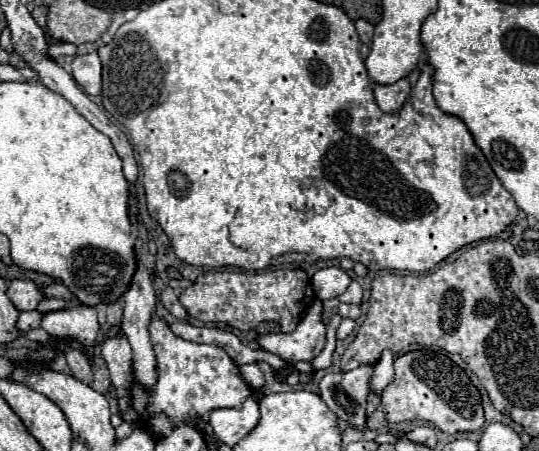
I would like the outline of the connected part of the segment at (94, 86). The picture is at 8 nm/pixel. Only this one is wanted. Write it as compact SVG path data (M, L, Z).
M97 53L77 55L73 59L73 77L89 95L101 93L101 59Z

